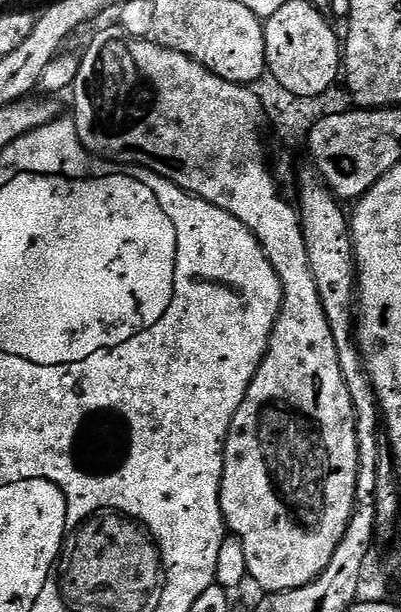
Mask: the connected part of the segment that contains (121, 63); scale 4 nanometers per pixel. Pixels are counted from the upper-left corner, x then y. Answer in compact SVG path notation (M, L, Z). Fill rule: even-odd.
M119 26L104 28L88 44L88 49L80 56L80 69L78 70L76 83L70 89L72 104L76 107L75 115L85 125L93 124L96 128L105 128L122 147L128 152L133 152L135 159L145 168L156 172L162 178L166 178L174 186L178 186L190 196L197 196L214 206L218 210L226 210L246 230L252 232L254 238L260 240L260 249L266 254L270 266L274 266L274 274L278 274L278 282L282 286L282 306L276 319L276 325L272 331L272 337L268 343L268 349L263 362L258 366L250 386L246 390L246 398L242 406L238 406L238 414L234 414L234 422L230 422L228 437L224 443L224 469L222 470L222 486L220 487L220 505L224 515L224 523L227 531L242 546L246 556L246 566L251 583L264 588L265 593L281 592L282 590L294 590L306 586L314 578L326 570L330 558L334 558L334 550L338 550L338 542L346 534L346 526L350 522L350 514L354 510L354 498L356 497L356 483L358 482L358 434L356 433L356 411L350 402L350 394L346 390L346 382L342 378L342 366L338 366L338 346L334 346L334 334L330 334L330 322L326 322L326 310L322 310L322 298L318 298L318 286L314 282L314 274L310 274L310 257L306 254L306 238L302 238L302 226L300 225L300 213L295 207L292 208L280 197L280 188L273 169L268 168L268 156L264 153L264 140L260 137L260 123L265 123L265 114L258 96L251 87L226 82L218 78L218 74L201 64L195 55L187 51L179 52L168 44L159 44L156 38L147 36L135 36L124 31Z

